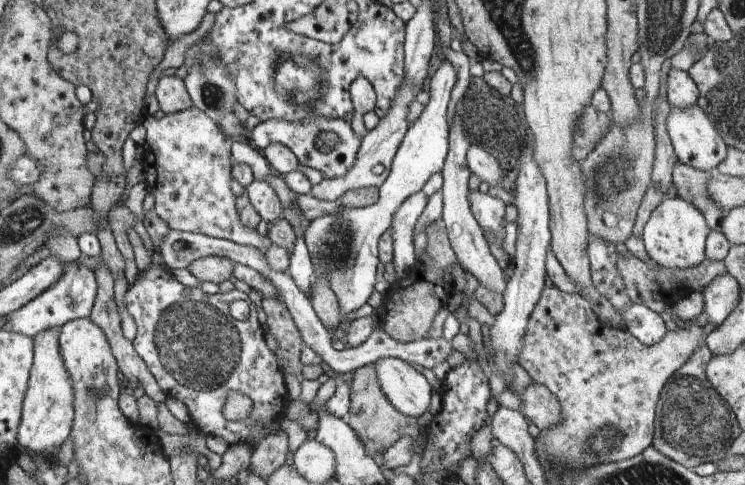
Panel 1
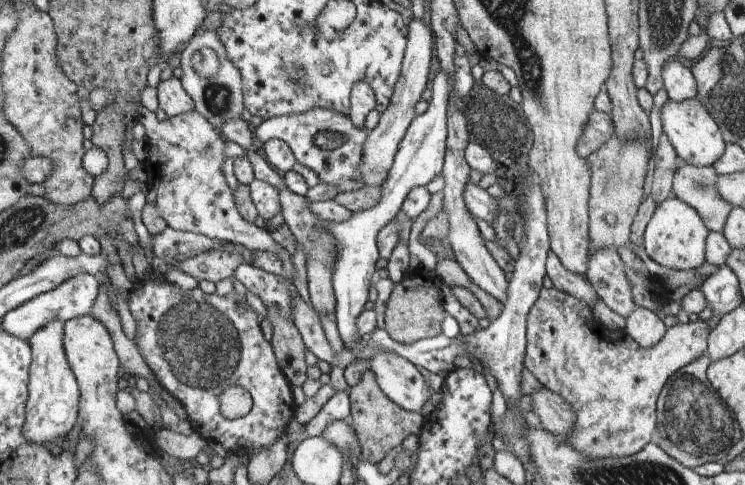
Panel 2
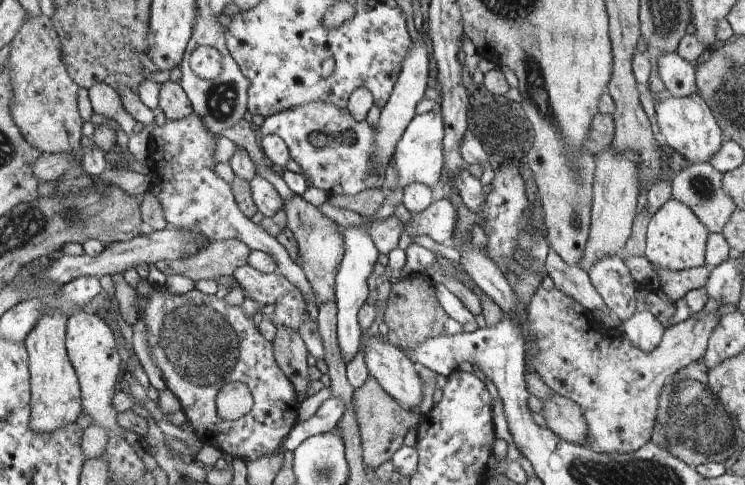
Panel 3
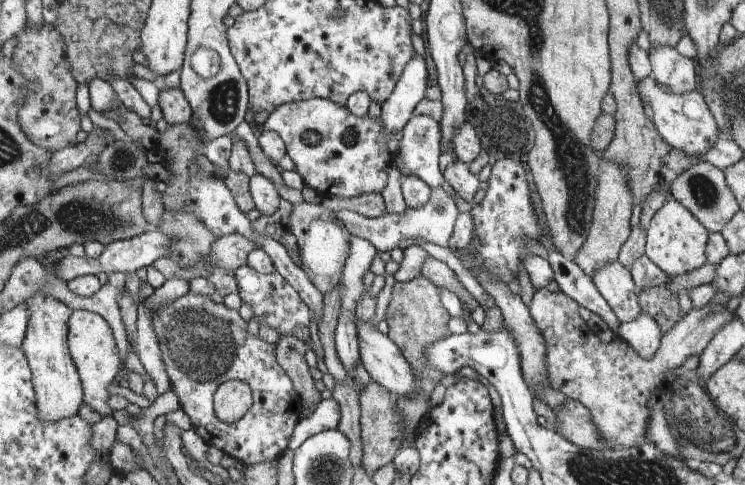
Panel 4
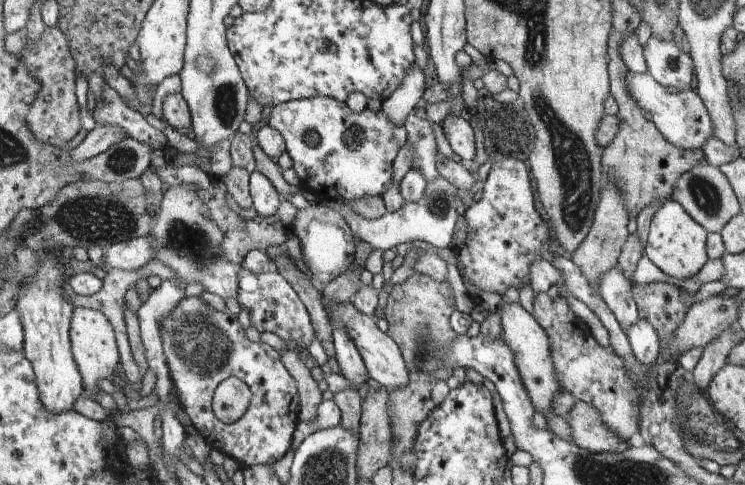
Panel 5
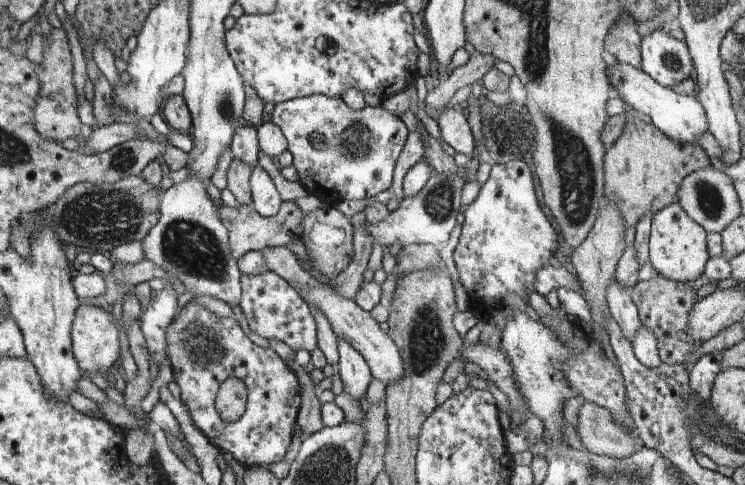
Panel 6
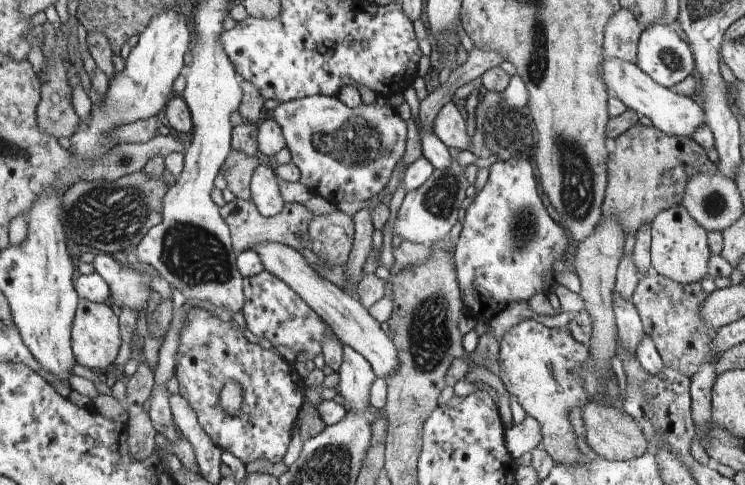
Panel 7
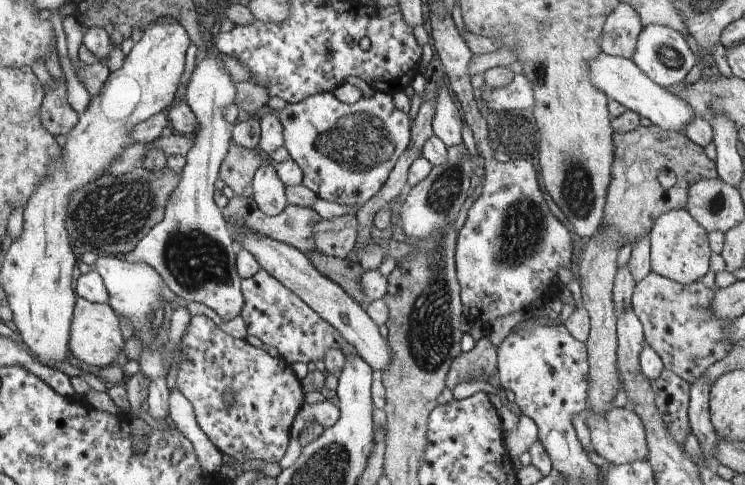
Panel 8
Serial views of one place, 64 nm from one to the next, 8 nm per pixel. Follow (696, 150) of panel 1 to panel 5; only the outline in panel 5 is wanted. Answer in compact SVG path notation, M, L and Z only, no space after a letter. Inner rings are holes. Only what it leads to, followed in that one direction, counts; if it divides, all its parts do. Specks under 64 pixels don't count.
M629 70L629 74L627 75L627 85L629 86L631 95L635 98L635 102L638 103L642 109L652 114L655 127L658 128L663 138L673 146L683 150L703 149L704 144L714 136L713 120L701 96L694 88L689 91L668 92L664 86L661 86L654 78L651 78L648 73L640 75L632 73L631 70Z

